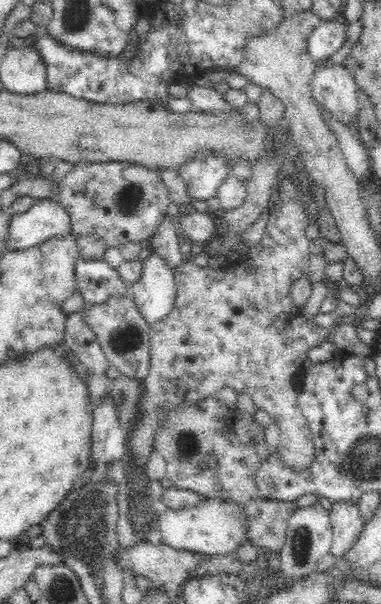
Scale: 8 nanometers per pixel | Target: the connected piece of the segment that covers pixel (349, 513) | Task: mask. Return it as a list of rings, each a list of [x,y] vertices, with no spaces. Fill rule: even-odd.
[[[332,502],[329,517],[333,528],[331,553],[336,558],[342,558],[346,550],[352,546],[356,536],[360,534],[365,520],[359,508],[353,502]]]

